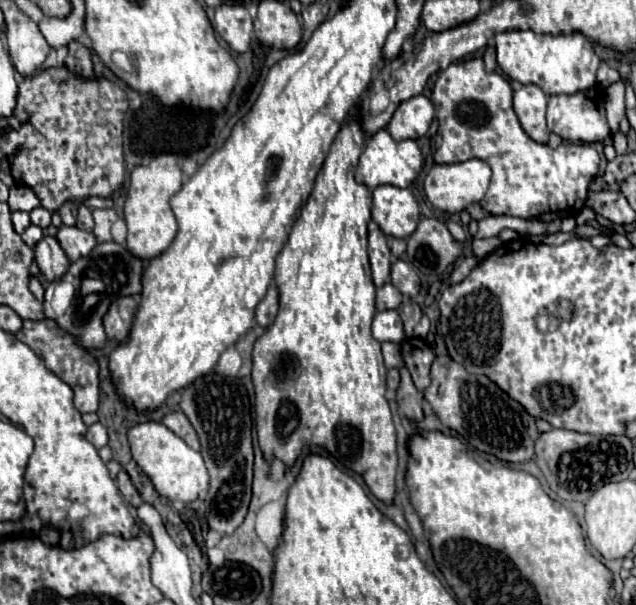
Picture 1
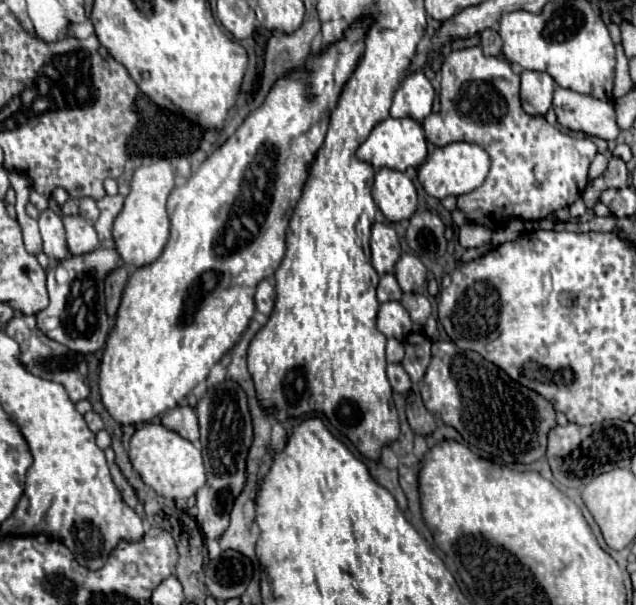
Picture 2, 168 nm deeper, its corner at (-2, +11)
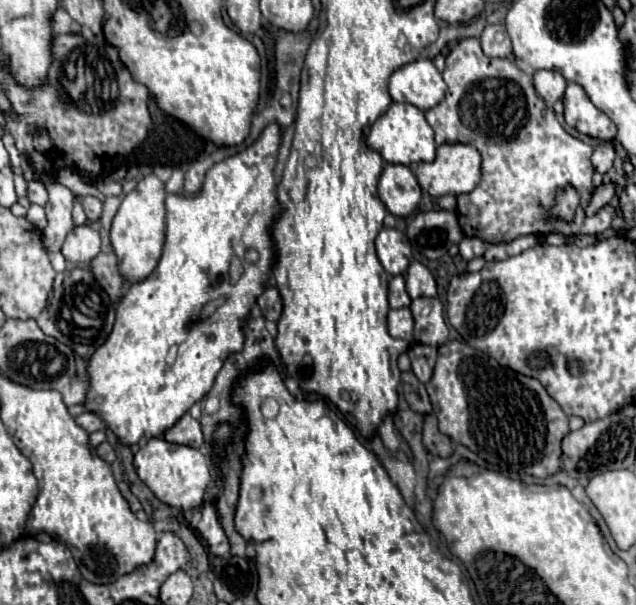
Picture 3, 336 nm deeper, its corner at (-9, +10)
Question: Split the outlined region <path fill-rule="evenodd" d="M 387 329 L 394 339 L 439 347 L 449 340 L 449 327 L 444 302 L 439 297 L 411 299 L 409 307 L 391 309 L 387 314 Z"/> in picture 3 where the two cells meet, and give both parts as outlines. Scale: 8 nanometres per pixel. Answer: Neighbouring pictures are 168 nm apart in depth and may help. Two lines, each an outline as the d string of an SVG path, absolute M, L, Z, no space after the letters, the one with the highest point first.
M418 297L409 304L414 319L415 342L439 347L449 340L444 302L439 297Z
M410 307L391 309L387 314L387 329L394 339L405 340L408 345L415 343L414 319Z

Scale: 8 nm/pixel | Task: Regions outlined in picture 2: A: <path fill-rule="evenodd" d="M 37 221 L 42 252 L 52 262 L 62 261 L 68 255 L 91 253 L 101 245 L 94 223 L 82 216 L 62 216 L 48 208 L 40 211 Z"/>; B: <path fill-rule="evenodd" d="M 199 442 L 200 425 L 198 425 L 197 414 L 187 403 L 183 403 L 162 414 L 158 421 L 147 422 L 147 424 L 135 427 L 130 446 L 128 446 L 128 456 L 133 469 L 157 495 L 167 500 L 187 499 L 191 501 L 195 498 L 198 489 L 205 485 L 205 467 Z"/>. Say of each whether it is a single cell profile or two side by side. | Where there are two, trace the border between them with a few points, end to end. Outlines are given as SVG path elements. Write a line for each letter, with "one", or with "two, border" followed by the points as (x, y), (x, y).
A: two, border (63, 216), (65, 244), (69, 254)
B: two, border (158, 420), (167, 428), (178, 432), (184, 438), (198, 445)

